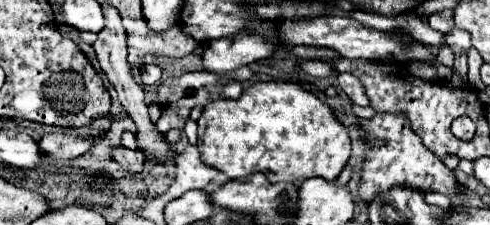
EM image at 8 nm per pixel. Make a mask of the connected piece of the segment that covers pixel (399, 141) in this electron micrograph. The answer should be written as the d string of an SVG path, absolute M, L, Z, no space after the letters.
M375 114L375 118L363 120L359 130L365 132L371 138L371 142L375 144L367 152L365 166L363 166L363 178L359 182L359 196L363 200L369 202L379 192L387 192L393 186L407 184L407 186L419 188L423 192L427 192L427 190L441 192L441 194L449 196L455 204L467 202L467 196L455 194L457 180L455 180L453 172L433 152L429 152L421 144L419 136L409 128L407 118L403 114L397 114L397 116L395 114Z

